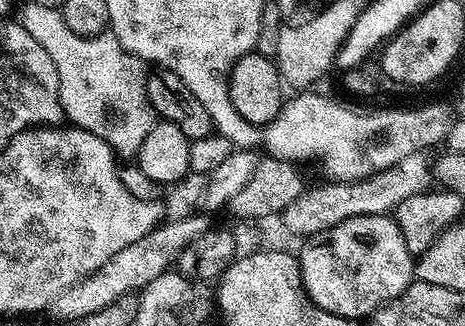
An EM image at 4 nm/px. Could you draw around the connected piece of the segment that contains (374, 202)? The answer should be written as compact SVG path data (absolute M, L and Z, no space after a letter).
M416 154L406 157L400 164L393 167L382 169L374 173L369 179L359 179L354 183L338 183L335 181L324 181L321 187L309 186L298 196L290 206L282 212L284 227L292 235L308 235L304 237L315 237L323 233L326 229L334 229L342 221L350 217L362 217L363 215L388 215L395 212L398 205L406 197L414 197L418 193L429 190L430 187L430 163L424 160L423 154Z

